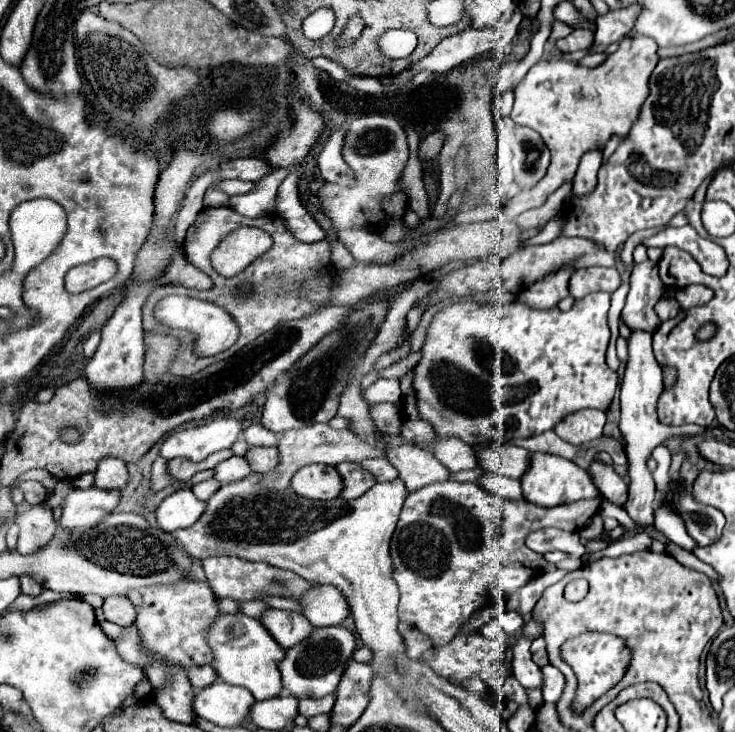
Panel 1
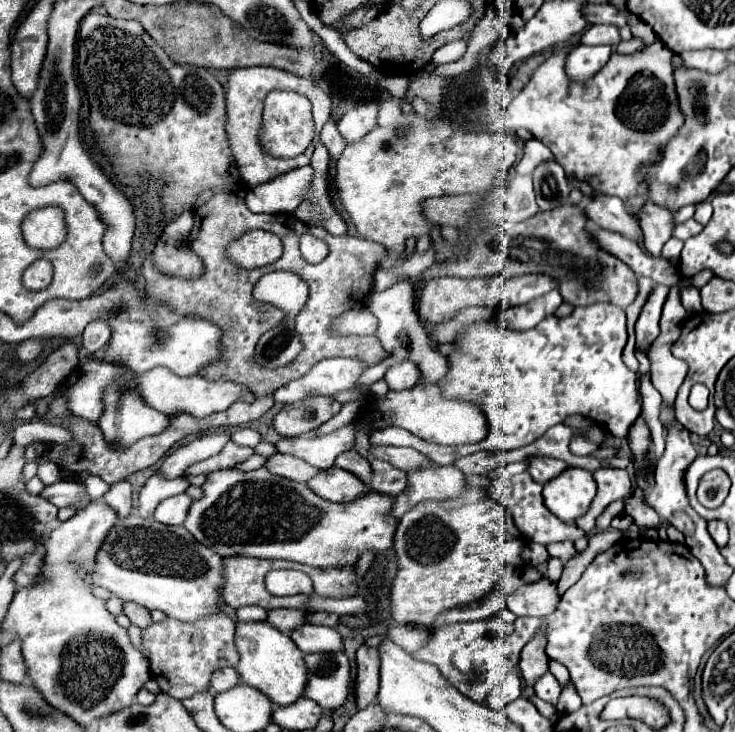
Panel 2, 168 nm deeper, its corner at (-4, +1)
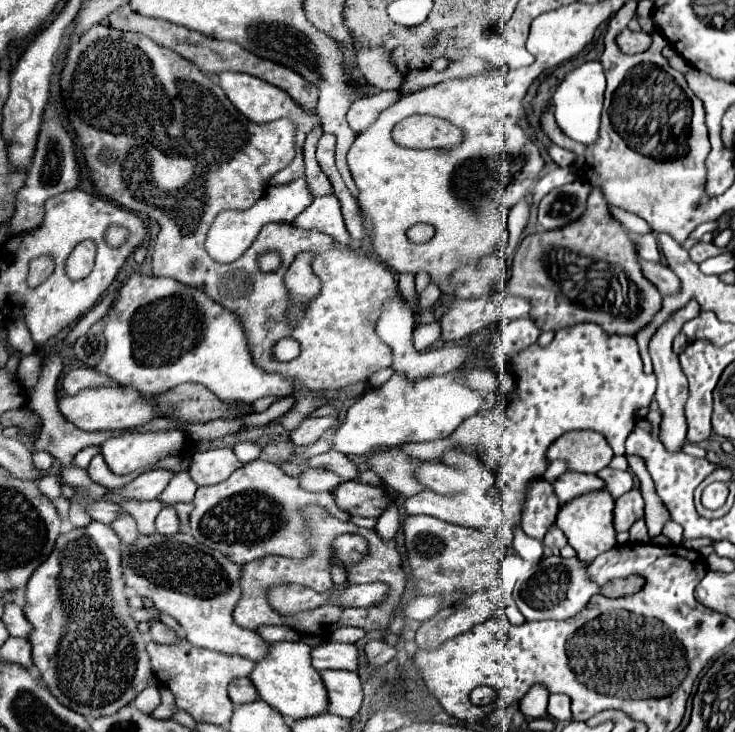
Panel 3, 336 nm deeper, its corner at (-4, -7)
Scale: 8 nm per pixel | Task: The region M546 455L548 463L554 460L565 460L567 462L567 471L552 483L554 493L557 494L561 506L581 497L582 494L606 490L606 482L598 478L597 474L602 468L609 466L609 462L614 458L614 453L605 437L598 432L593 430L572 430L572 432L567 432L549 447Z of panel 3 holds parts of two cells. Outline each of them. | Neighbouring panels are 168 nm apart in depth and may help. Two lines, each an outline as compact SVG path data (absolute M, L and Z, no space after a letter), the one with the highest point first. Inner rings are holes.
M572 430L558 438L546 452L548 463L565 460L567 471L598 474L614 458L609 443L593 430Z
M566 471L552 483L554 493L557 494L560 505L568 504L582 494L606 490L606 482L598 478L597 474L577 473Z

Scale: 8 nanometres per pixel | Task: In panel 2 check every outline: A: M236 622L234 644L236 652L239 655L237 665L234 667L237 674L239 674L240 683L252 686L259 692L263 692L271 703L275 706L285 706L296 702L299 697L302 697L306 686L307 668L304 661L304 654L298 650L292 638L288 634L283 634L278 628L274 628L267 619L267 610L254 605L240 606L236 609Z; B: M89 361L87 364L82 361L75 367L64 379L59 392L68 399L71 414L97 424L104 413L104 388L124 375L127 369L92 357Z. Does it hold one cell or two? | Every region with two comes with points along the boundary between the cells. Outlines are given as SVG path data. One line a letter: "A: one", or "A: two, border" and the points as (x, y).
A: two, border (238, 621), (252, 621), (265, 621)
B: one

